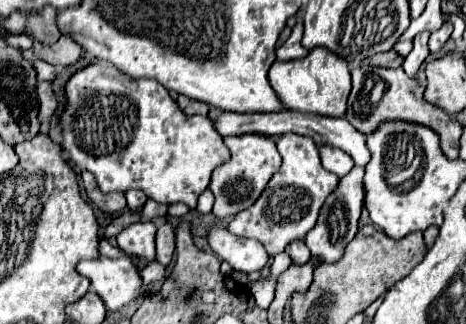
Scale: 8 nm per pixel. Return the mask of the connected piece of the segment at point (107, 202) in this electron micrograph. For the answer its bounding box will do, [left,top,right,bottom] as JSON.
[82,172,126,214]

